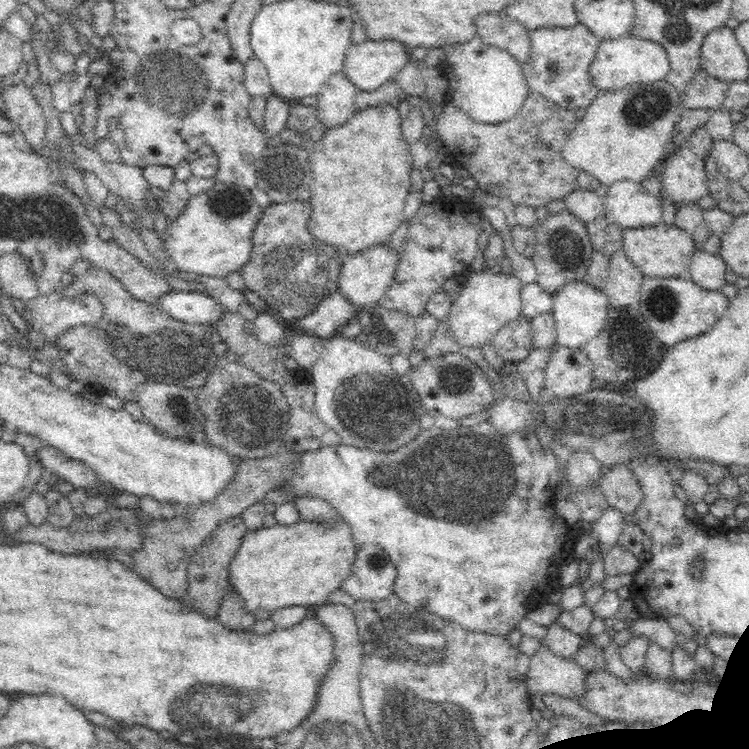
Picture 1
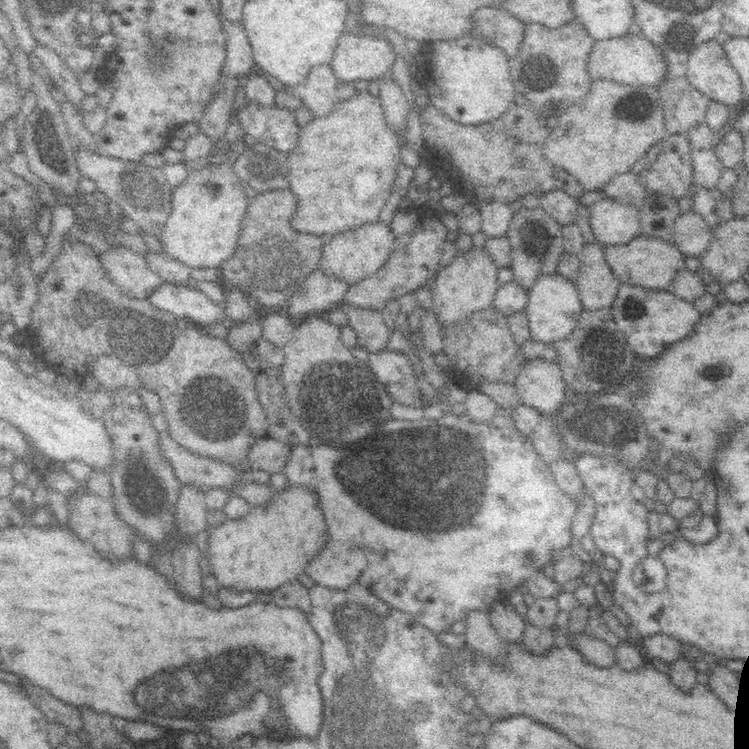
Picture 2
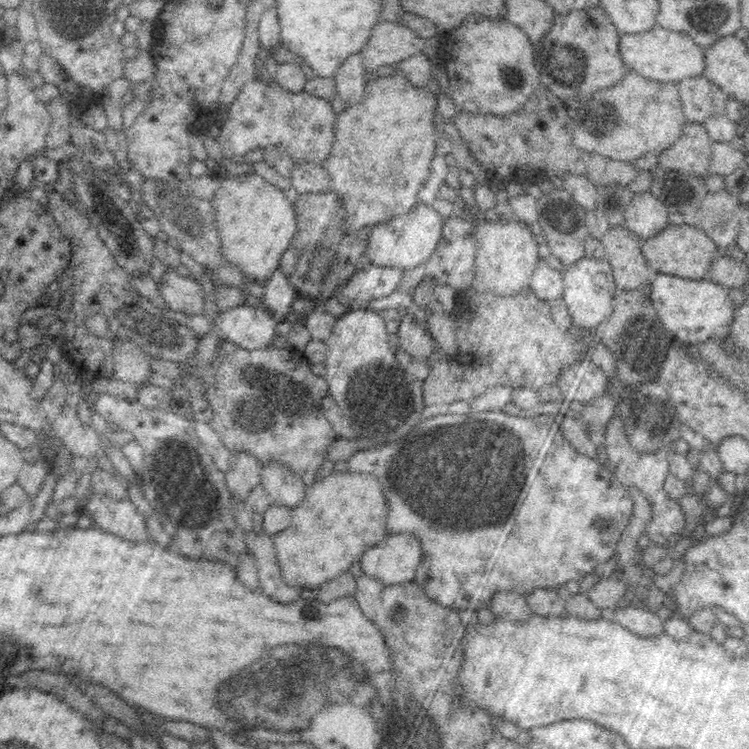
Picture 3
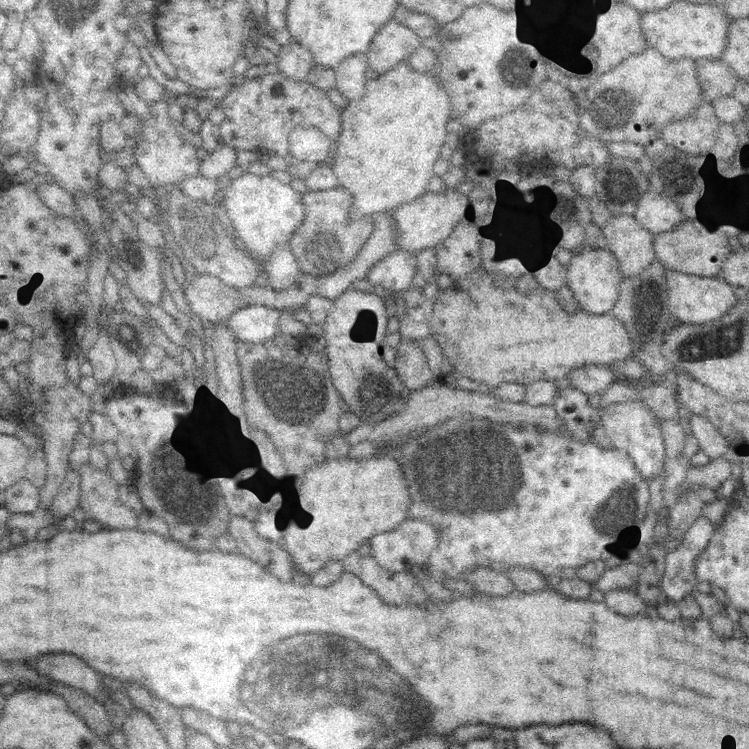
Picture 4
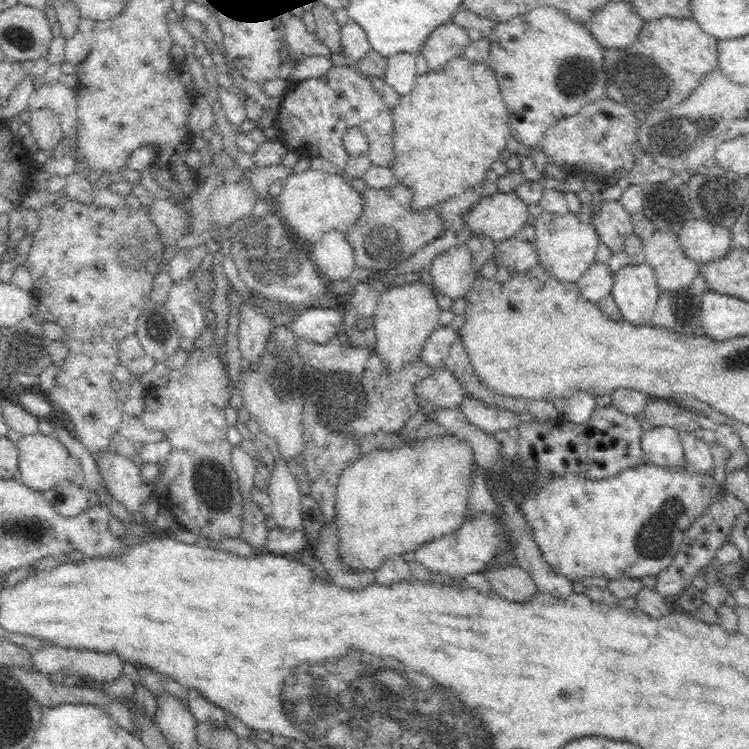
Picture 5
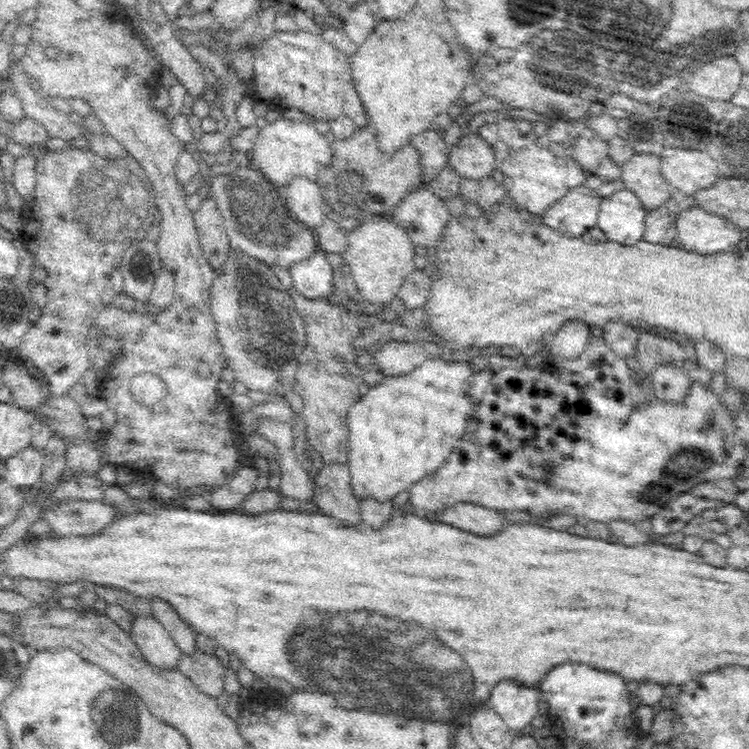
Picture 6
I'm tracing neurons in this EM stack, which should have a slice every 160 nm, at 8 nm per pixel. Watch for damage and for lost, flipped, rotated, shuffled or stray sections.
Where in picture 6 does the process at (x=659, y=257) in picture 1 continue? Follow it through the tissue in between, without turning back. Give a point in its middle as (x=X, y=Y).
(x=738, y=199)

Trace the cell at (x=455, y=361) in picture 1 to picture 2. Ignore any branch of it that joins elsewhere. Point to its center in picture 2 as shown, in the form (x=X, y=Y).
(x=392, y=369)

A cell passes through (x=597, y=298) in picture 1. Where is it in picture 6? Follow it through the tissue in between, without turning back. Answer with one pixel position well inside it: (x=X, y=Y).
(x=622, y=218)

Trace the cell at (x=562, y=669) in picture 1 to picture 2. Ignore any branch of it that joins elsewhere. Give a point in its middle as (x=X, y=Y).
(x=481, y=635)

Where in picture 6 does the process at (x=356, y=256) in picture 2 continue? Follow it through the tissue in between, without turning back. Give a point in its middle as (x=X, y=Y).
(x=477, y=158)

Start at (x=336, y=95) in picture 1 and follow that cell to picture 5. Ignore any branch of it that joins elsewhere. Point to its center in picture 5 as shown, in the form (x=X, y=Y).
(x=402, y=72)

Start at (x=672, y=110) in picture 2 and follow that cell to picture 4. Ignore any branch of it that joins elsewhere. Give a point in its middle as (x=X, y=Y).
(x=717, y=77)

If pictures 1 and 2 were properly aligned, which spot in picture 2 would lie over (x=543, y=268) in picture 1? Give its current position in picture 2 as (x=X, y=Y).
(x=513, y=275)

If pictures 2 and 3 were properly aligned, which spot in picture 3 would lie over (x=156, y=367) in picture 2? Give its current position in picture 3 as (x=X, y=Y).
(x=192, y=377)

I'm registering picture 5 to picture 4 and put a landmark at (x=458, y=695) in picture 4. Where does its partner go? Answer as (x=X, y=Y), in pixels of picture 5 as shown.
(x=504, y=718)

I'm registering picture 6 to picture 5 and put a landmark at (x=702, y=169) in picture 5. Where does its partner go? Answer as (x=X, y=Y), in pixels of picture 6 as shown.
(x=675, y=105)

